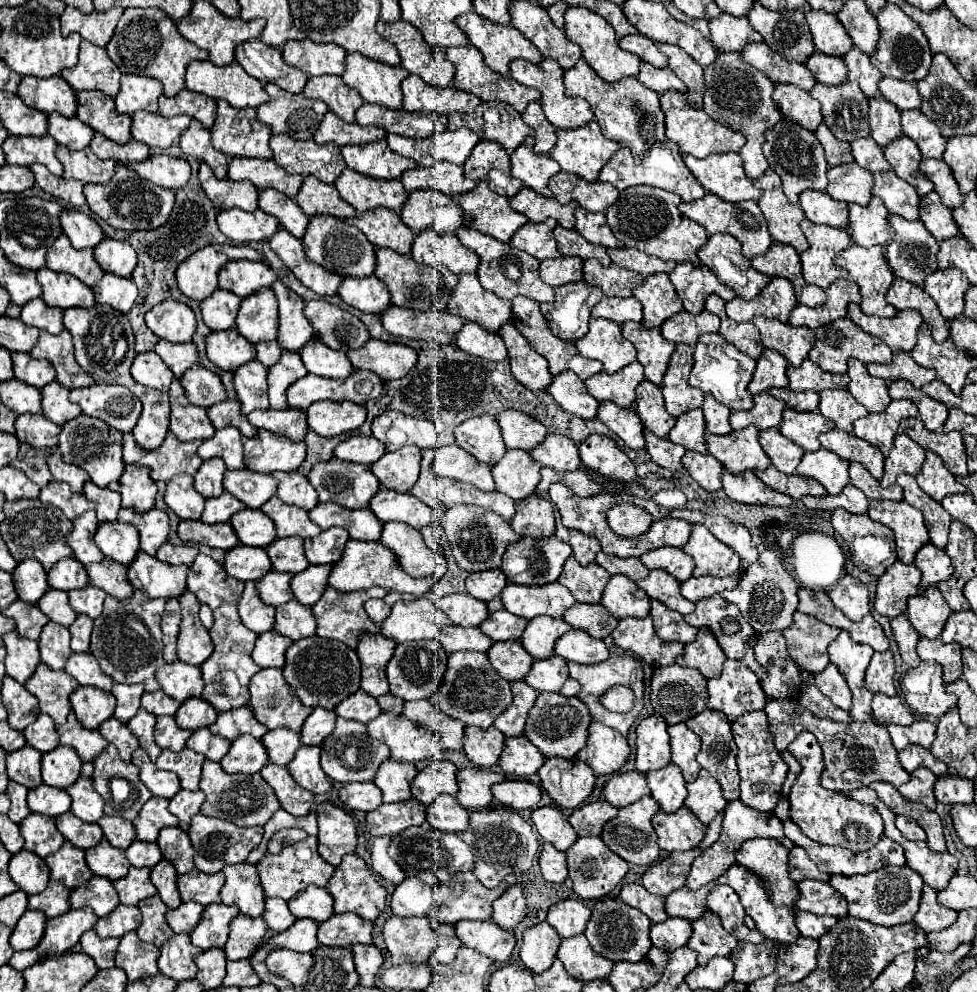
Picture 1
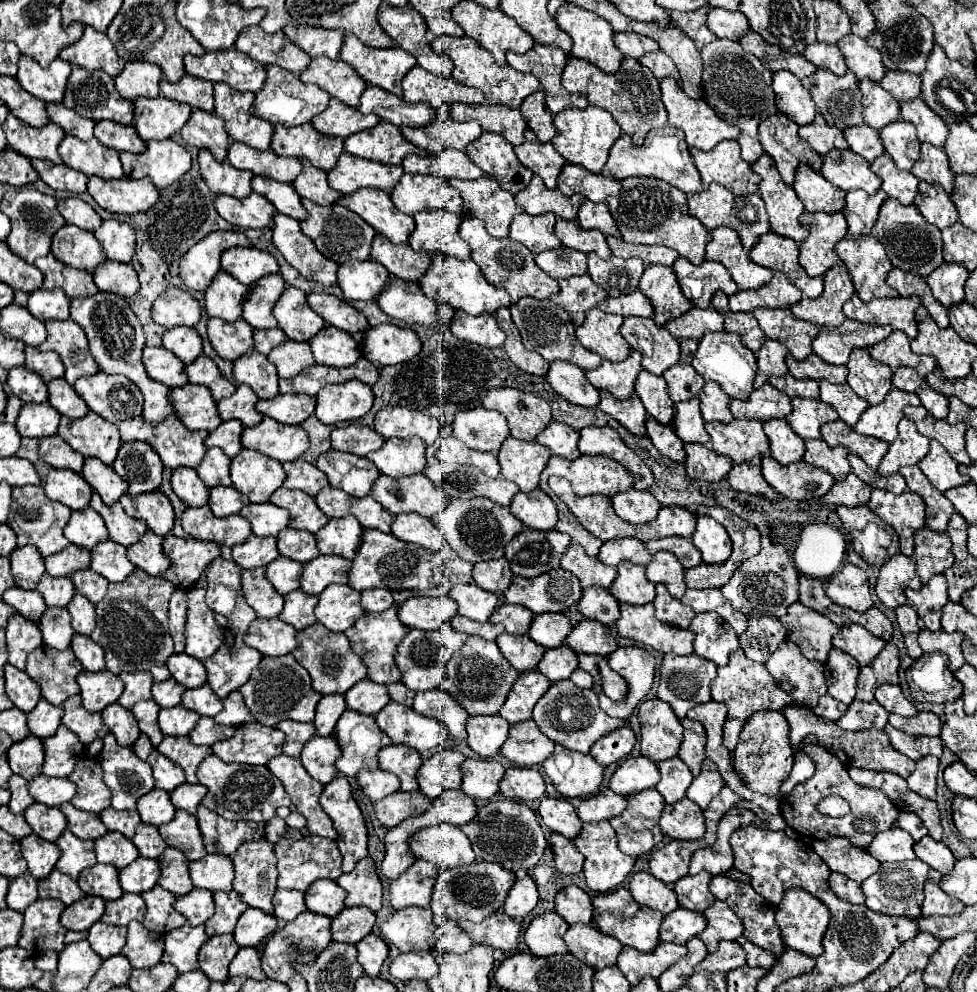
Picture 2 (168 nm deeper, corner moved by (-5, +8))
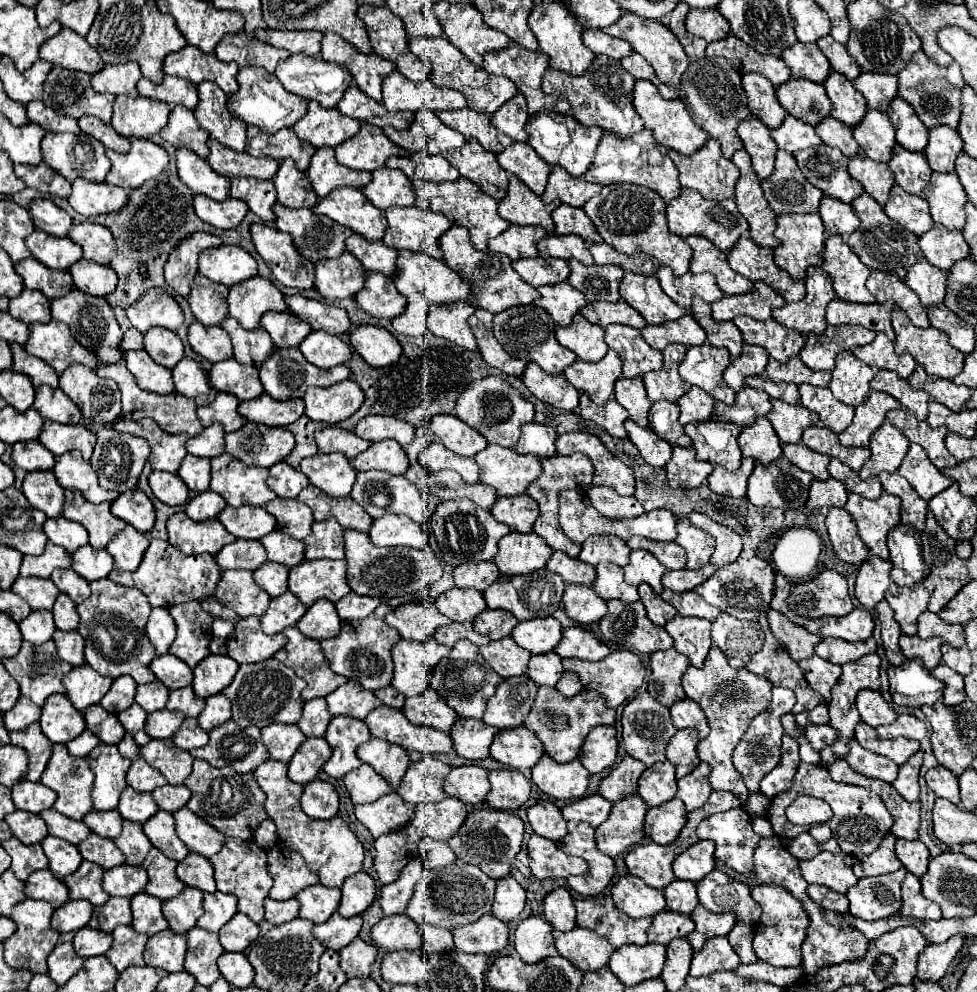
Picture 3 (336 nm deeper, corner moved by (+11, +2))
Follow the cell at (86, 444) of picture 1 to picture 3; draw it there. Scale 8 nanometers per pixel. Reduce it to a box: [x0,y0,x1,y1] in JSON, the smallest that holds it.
[38,420,96,460]

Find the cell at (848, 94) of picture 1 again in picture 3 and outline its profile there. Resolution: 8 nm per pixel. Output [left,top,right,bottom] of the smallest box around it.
[776,78,832,126]

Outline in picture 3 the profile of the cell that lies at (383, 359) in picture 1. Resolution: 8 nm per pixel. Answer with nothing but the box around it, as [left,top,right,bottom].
[350,324,402,368]

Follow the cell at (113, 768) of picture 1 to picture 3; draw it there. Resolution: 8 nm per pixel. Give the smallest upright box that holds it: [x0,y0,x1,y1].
[90,742,128,810]

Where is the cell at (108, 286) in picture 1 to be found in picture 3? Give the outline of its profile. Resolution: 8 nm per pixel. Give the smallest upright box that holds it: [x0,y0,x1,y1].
[70,260,116,296]

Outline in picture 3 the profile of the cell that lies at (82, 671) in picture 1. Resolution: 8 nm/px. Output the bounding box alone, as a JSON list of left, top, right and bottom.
[54,630,84,666]

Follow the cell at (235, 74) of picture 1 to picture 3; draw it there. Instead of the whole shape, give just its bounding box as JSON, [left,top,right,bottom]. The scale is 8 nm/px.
[164,46,238,94]

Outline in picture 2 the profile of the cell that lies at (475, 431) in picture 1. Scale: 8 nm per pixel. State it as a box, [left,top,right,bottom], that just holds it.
[452,406,510,454]

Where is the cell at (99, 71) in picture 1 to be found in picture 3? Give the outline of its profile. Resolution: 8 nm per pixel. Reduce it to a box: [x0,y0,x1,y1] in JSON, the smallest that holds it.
[40,28,104,74]

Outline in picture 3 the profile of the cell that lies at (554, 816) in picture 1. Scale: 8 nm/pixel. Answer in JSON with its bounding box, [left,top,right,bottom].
[528,800,566,842]

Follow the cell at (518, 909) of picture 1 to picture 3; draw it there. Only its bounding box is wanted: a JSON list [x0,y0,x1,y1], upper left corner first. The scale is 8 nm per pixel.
[492,878,526,922]

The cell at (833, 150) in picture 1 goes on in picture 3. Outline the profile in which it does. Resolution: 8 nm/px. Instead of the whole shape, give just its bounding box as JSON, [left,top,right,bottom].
[772,116,822,154]

